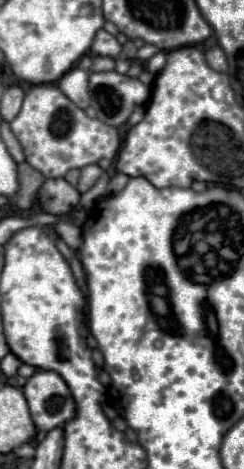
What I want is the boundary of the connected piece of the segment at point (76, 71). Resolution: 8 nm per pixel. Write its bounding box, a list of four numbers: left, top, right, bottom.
[59,68,89,108]

